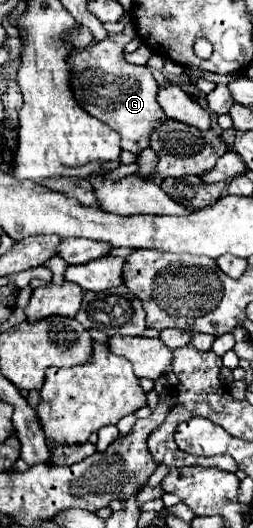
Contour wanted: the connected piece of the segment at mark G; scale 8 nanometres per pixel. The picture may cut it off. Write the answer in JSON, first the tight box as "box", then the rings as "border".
{"box":[69,27,169,155],"border":[[[125,27],[121,33],[109,33],[107,39],[89,45],[71,55],[69,65],[73,67],[73,93],[79,105],[93,117],[107,123],[121,135],[121,147],[139,155],[149,147],[151,133],[161,127],[169,117],[157,103],[157,81],[147,67],[129,65],[123,59],[123,47],[135,37],[133,27]]]}

